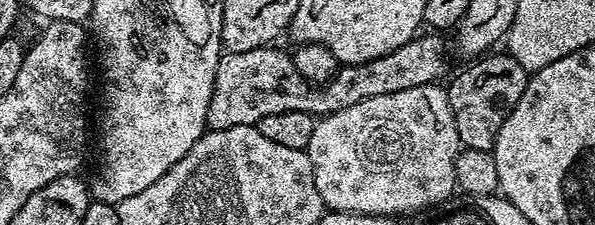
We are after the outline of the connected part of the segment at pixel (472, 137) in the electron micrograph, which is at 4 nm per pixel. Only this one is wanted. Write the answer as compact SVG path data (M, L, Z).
M486 54L475 59L451 84L448 84L448 95L452 106L452 118L456 122L456 134L459 145L463 149L493 149L496 138L500 134L500 126L512 114L516 102L520 102L520 94L524 94L528 74L516 58L508 54L494 56Z

